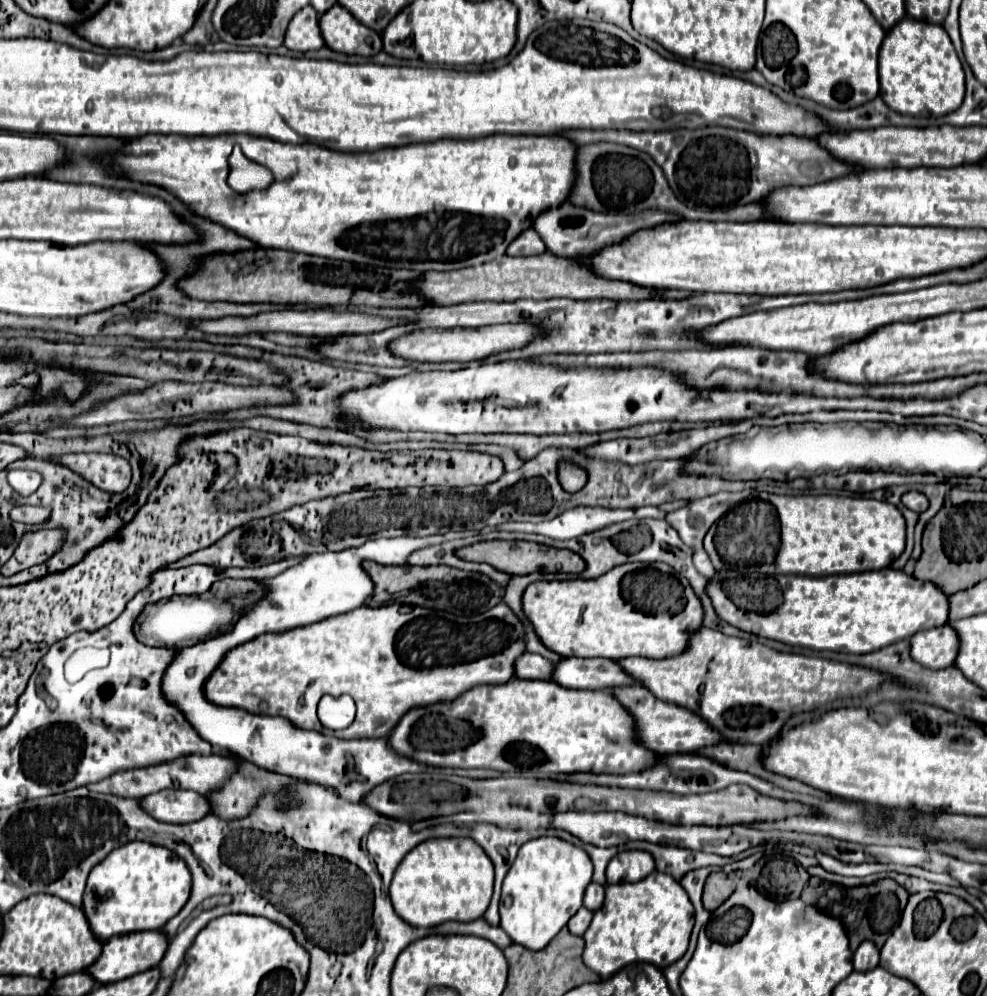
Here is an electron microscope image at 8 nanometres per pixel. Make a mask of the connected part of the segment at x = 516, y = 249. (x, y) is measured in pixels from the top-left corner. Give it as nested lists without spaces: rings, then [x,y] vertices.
[[[526,229],[524,233],[520,233],[508,247],[508,255],[512,257],[526,257],[526,255],[540,255],[546,251],[546,245],[542,243],[542,239],[538,237],[538,233],[534,229]]]

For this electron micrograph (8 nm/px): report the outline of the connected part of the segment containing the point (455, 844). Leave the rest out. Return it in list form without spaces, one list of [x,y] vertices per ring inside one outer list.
[[[468,837],[430,839],[402,859],[390,885],[390,899],[400,919],[428,929],[446,921],[480,919],[492,899],[492,885],[494,865],[476,841]]]

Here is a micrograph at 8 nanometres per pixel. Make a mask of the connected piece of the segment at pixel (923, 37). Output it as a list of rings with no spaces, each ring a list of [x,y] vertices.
[[[902,19],[886,33],[878,59],[880,95],[898,113],[914,117],[942,117],[960,107],[964,99],[964,71],[942,25]]]

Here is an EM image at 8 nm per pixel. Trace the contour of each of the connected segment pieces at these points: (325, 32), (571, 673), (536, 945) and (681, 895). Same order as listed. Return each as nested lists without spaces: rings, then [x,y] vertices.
[[[334,5],[324,15],[320,15],[320,31],[324,45],[338,53],[372,57],[382,51],[380,35],[356,21],[340,5]]]
[[[566,657],[556,663],[552,681],[568,689],[610,689],[616,685],[636,685],[612,659]]]
[[[558,837],[528,841],[518,851],[518,857],[502,885],[500,927],[512,943],[530,951],[542,951],[582,907],[582,897],[590,881],[592,861],[580,847]]]
[[[650,873],[636,883],[606,885],[604,905],[584,933],[584,963],[602,979],[610,979],[628,963],[652,963],[664,969],[678,961],[690,941],[694,927],[694,907],[676,879],[664,873]]]

